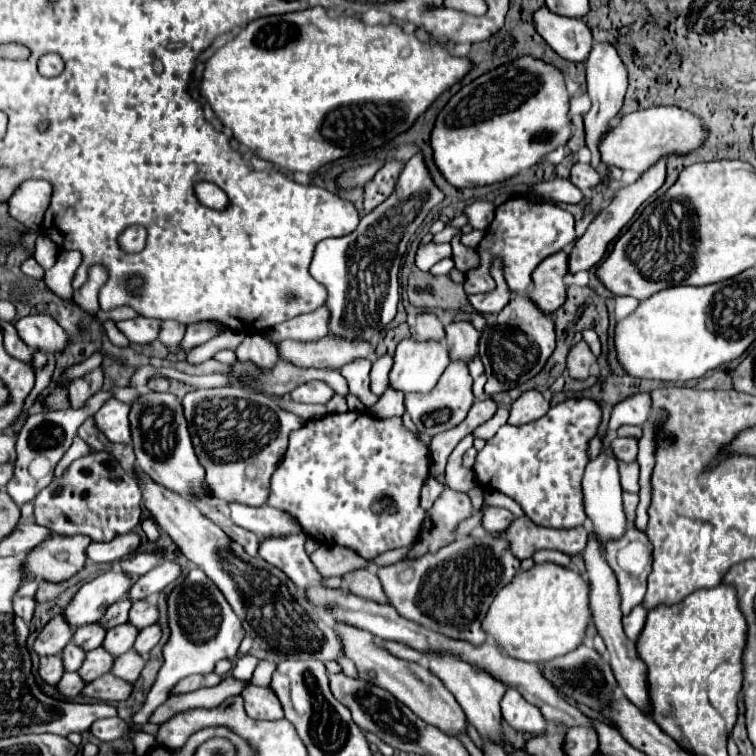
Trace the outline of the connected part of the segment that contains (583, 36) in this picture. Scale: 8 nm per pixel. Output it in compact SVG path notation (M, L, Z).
M547 5L533 13L537 33L551 45L555 53L569 61L583 61L591 51L591 31L583 21L557 15Z

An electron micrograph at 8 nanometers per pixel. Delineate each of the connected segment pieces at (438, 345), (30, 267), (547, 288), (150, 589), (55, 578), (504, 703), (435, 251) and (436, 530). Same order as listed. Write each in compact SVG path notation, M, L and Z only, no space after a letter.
M407 337L395 351L395 363L389 375L391 387L403 393L427 393L435 387L449 361L449 351L443 341L415 341Z
M29 257L29 259L21 265L21 269L23 269L29 277L43 277L43 273L45 273L43 267L41 267L33 257Z
M555 253L547 257L535 271L533 271L533 289L527 297L547 315L559 309L565 303L567 289L563 277L567 275L567 255Z
M165 561L165 563L157 565L155 569L151 569L147 575L139 577L139 579L131 585L127 597L129 597L131 601L149 599L151 595L163 591L169 583L173 583L173 581L179 577L179 573L181 573L181 569L179 569L177 563Z
M53 535L53 539L43 541L39 547L27 553L23 563L25 579L41 577L45 581L59 583L73 577L87 563L85 549L89 543L91 539L85 535Z
M515 689L505 691L501 699L501 711L503 711L503 719L515 731L529 733L529 735L541 735L547 729L547 721L543 719L541 711L533 707L531 703L527 703L523 695L519 695L519 691Z
M429 241L429 243L419 245L415 263L417 263L417 267L419 267L421 271L429 271L437 261L441 261L441 259L445 259L445 257L451 257L451 245L449 245L449 243Z
M445 473L435 475L435 479L443 485L443 493L427 511L423 521L419 539L415 549L407 555L407 559L425 555L427 551L437 551L439 547L455 541L455 527L473 513L473 505L467 493L455 491L445 483Z

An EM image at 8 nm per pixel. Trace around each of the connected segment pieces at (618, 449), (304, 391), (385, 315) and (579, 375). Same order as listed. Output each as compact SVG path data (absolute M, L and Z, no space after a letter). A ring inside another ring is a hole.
M615 437L611 441L611 447L613 447L617 459L621 459L625 463L633 463L637 459L637 439L631 439L631 437Z
M307 381L303 385L299 385L295 391L291 391L291 397L295 401L301 403L315 403L315 405L327 405L331 401L331 397L335 395L335 391L323 383L323 381Z
M415 153L403 167L393 195L361 217L355 231L337 239L323 239L311 261L311 275L327 287L327 307L331 307L329 329L345 339L373 339L397 315L399 271L411 237L427 213L445 199L433 183L423 153ZM351 257L351 273L349 273Z
M579 341L577 345L571 347L569 355L567 355L567 371L571 379L587 379L589 377L589 369L591 365L597 363L597 357L591 353L591 349L587 347L585 341Z

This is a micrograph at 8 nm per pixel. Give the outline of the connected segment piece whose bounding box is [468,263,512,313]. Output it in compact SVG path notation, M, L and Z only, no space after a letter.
M495 263L495 267L491 269L491 275L493 275L496 282L496 288L491 293L468 296L468 301L475 307L475 311L479 311L479 313L499 313L511 301L512 295L505 282L499 263Z

